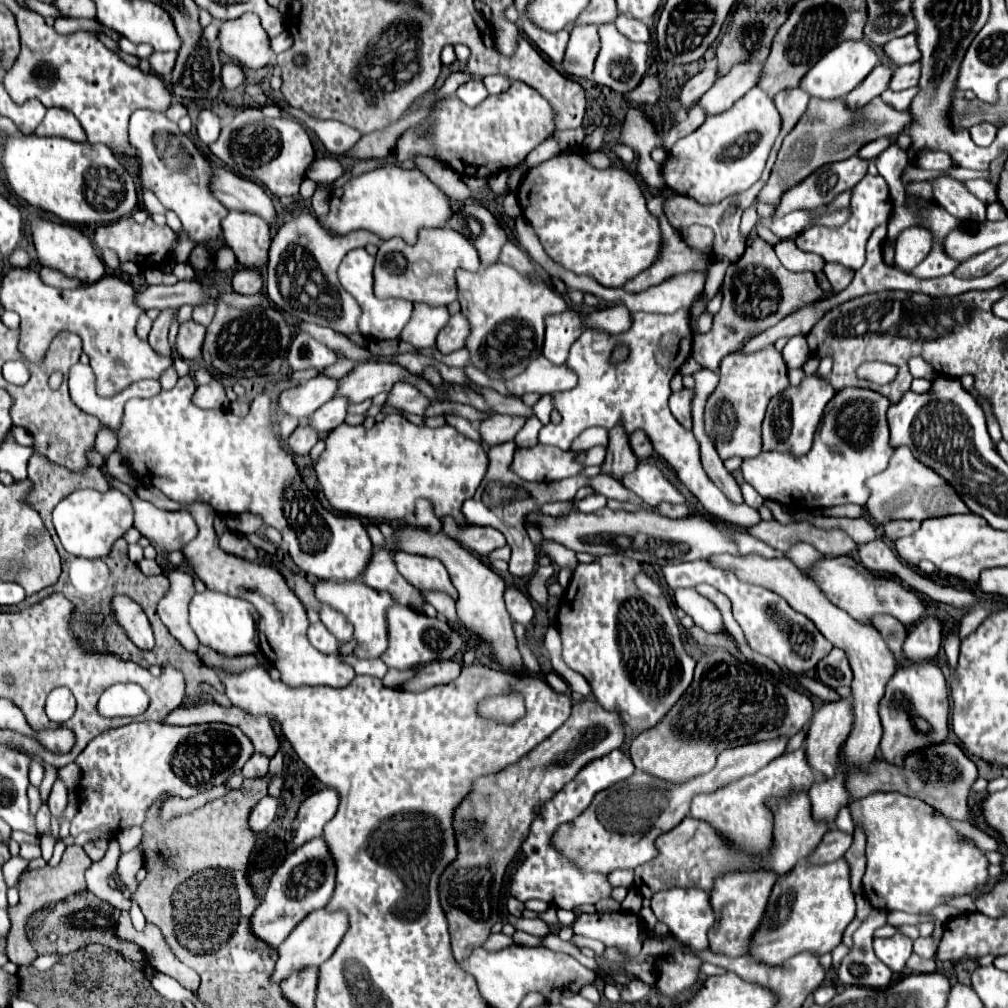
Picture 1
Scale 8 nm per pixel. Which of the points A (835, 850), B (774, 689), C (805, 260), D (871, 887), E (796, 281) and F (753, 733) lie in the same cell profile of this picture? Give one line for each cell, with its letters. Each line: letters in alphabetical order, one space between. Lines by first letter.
A
B F
C
D
E

